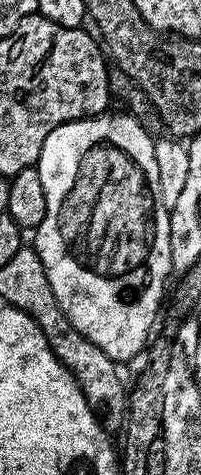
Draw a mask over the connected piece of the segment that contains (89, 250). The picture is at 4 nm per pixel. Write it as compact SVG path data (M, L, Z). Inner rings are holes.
M104 112L96 114L94 118L78 118L75 122L66 122L49 136L45 136L45 144L41 148L41 156L37 163L37 169L41 176L41 185L45 187L45 220L34 231L33 245L41 256L41 264L45 264L45 276L49 276L49 288L53 288L53 296L57 296L57 304L65 316L69 316L69 324L85 336L85 340L93 340L105 356L109 356L116 364L124 364L130 358L135 358L148 349L147 337L151 329L157 326L157 319L161 314L161 307L164 305L163 289L167 286L167 277L172 277L171 268L171 245L169 244L169 228L171 227L171 211L161 200L161 183L157 181L157 156L155 155L156 139L151 138L152 131L144 126L134 114L122 112L123 114L111 114Z

